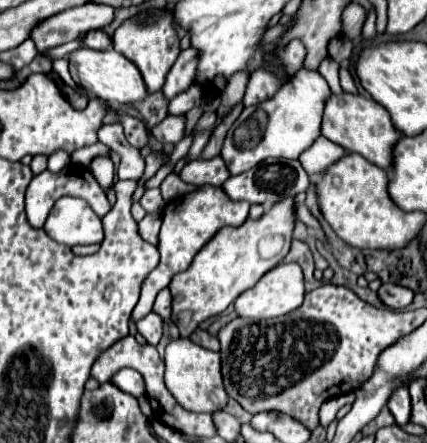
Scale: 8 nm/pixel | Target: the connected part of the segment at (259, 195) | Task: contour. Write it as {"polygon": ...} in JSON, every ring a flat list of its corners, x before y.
{"polygon":[[295,159,295,161,279,161,279,163,261,163,241,175,231,175,225,185,223,191,233,199,233,201,249,201,249,203,261,203,261,205,273,205,277,203,281,197,285,195,297,195,301,191,307,191,311,185,311,179,307,175,307,171,303,169,303,165]]}

